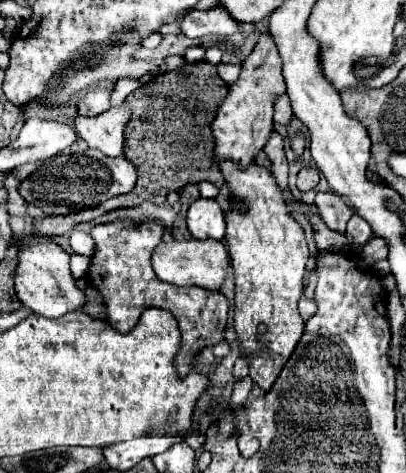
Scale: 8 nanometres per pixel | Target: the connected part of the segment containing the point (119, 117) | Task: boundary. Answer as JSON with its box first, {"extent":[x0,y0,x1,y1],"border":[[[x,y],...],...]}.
{"extent":[74,105,132,157],"border":[[[120,105],[96,117],[76,117],[74,125],[88,147],[98,149],[108,157],[120,157],[124,143],[122,133],[130,121],[130,115],[132,111],[126,105]]]}

